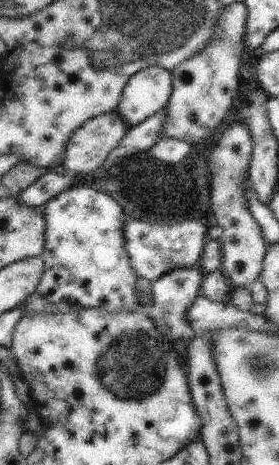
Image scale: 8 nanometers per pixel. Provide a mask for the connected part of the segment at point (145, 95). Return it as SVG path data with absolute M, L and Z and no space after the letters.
M151 66L132 75L116 109L129 128L165 109L173 91L171 74L171 70Z

